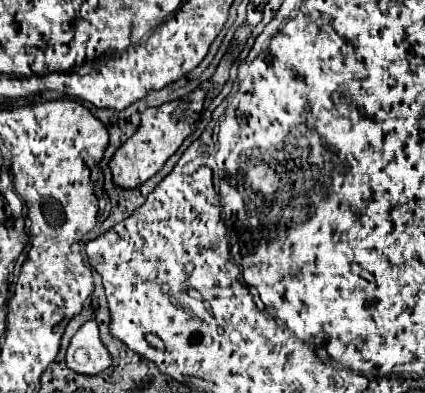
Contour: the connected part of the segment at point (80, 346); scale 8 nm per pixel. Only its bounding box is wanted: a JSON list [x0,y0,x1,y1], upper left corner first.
[66,321,112,375]

